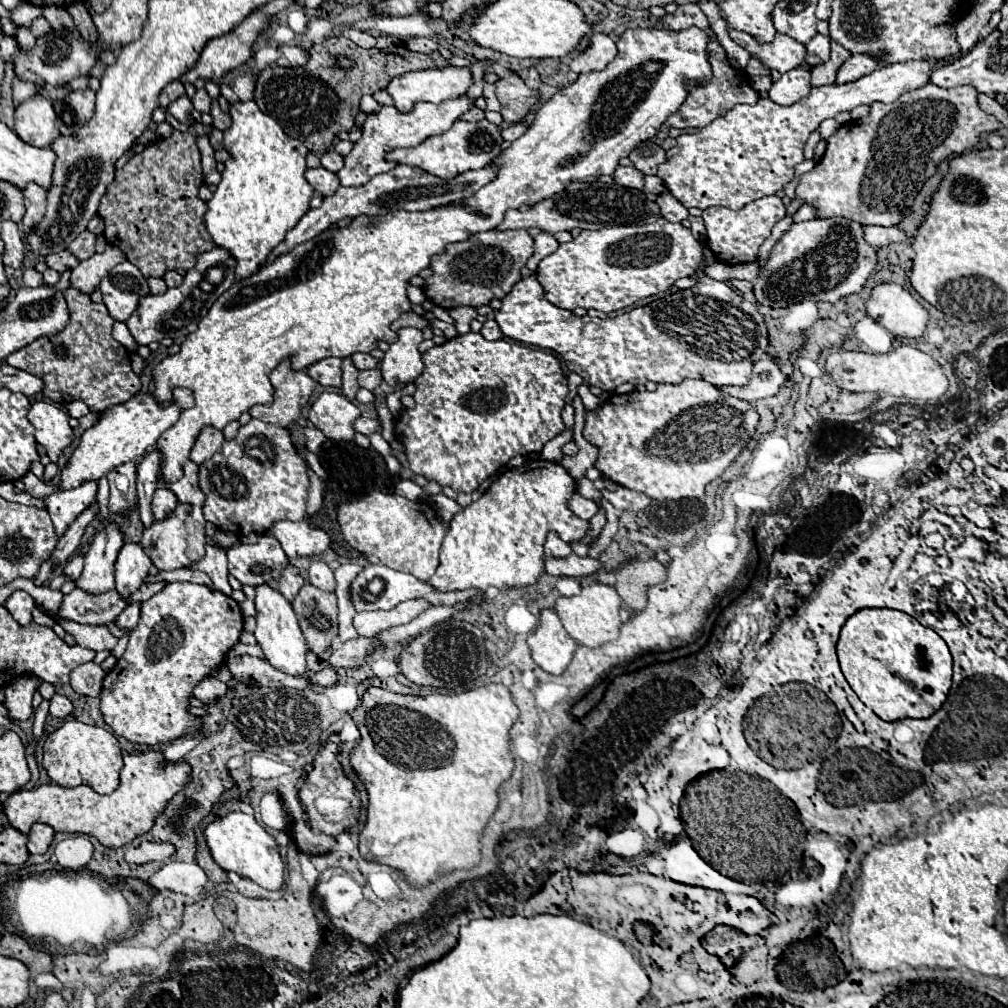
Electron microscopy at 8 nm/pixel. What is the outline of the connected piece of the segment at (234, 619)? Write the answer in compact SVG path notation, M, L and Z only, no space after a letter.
M191 582L167 584L143 602L139 624L129 634L125 654L105 676L101 692L105 722L117 736L147 746L165 744L185 732L199 730L195 716L187 714L191 690L225 660L241 632L243 614L231 596Z

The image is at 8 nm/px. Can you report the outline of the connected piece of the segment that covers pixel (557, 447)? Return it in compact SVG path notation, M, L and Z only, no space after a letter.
M565 430L565 432L559 434L557 438L550 440L549 443L543 447L540 458L547 460L547 462L561 462L561 458L564 457L561 448L563 444L567 444L569 440L573 442L573 430Z

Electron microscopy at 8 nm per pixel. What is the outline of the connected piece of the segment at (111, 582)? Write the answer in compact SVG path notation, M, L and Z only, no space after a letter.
M117 522L107 524L95 536L89 552L85 554L83 574L75 584L91 594L113 590L115 588L115 562L123 544L125 544L125 534L121 526Z

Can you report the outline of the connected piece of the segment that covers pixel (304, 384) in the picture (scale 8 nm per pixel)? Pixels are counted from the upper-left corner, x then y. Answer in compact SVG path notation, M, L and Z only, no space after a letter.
M283 360L269 378L275 388L273 404L257 404L249 412L253 418L259 418L263 422L291 428L299 418L303 406L309 402L317 382L305 370L293 370L291 360Z

